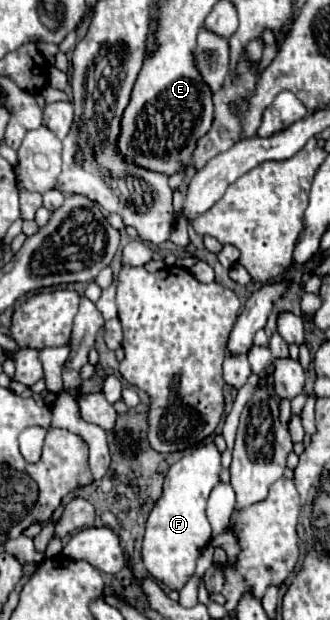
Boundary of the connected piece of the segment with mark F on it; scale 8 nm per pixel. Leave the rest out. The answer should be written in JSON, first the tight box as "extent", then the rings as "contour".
{"extent":[143,442,221,590],"contour":[[[209,442],[193,448],[169,468],[163,484],[163,494],[147,518],[143,538],[143,564],[157,582],[167,584],[171,590],[181,590],[185,586],[185,582],[195,572],[201,552],[211,542],[211,526],[205,516],[205,504],[213,486],[219,484],[219,474],[221,454],[217,446]]]}

